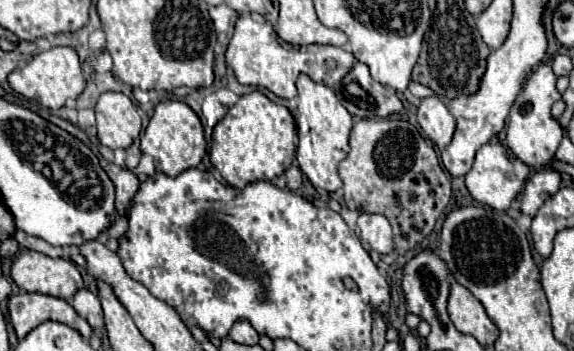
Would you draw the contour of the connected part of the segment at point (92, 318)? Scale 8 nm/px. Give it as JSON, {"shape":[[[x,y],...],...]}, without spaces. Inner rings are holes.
{"shape":[[[87,288],[79,290],[79,292],[73,296],[71,306],[75,308],[75,312],[77,312],[79,316],[83,316],[83,318],[89,322],[89,326],[91,326],[95,332],[105,332],[105,320],[103,320],[101,302],[99,302],[99,298],[97,298],[91,290],[87,290]]]}

